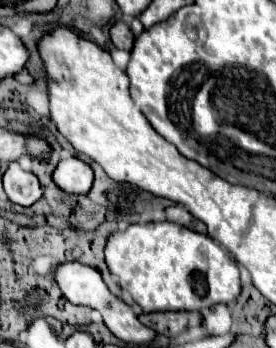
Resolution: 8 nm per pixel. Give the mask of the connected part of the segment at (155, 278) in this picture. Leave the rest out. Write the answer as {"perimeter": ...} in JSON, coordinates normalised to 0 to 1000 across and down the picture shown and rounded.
{"perimeter":[[[540,638],[475,644],[453,667],[417,667],[388,690],[380,753],[402,787],[424,793],[431,822],[475,845],[475,856],[518,885],[525,902],[576,891],[685,891],[714,897],[772,874],[830,874],[873,845],[866,770],[851,747],[750,672],[699,667],[634,638]]]}

